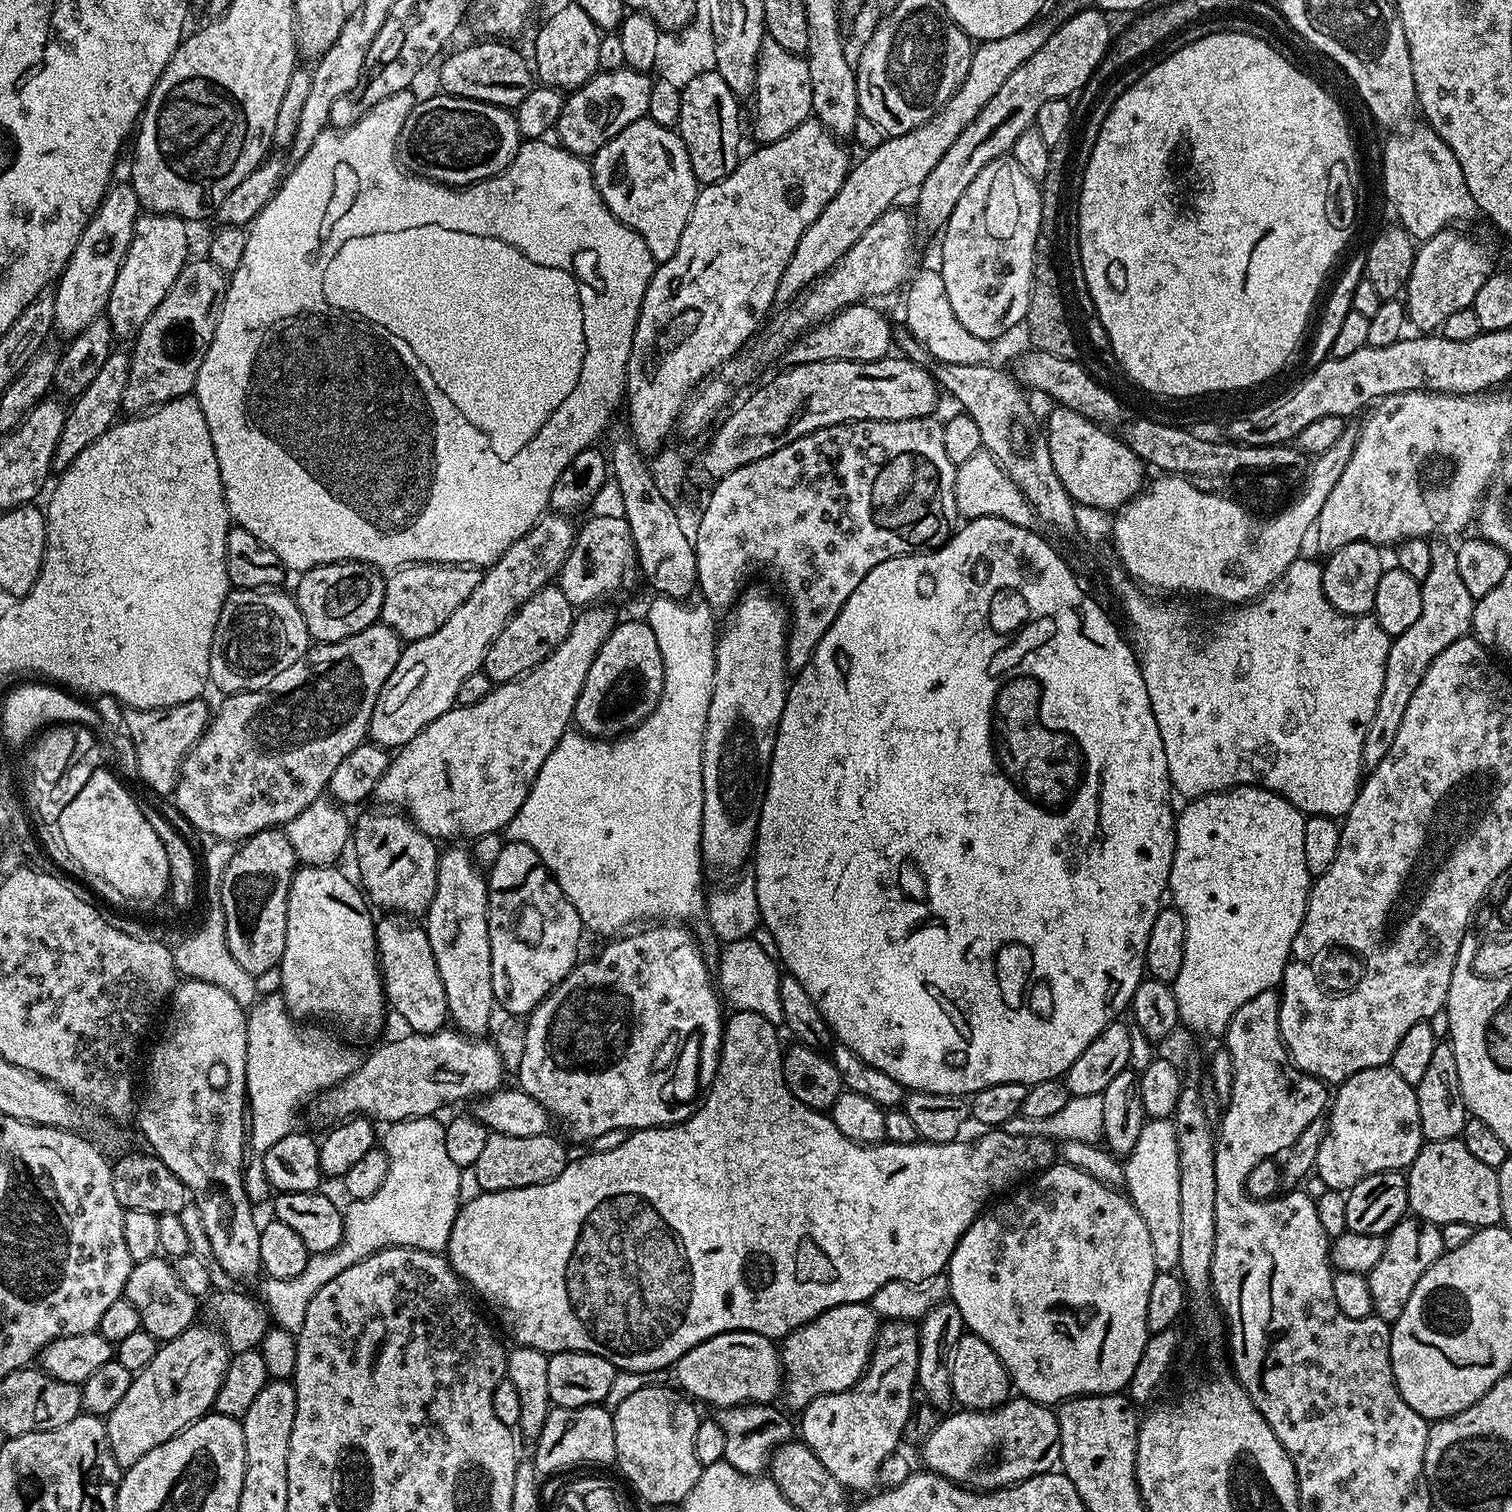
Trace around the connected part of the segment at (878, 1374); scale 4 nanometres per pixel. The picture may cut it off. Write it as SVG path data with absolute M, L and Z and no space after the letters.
M889 1320L881 1323L876 1333L876 1347L872 1350L872 1358L868 1361L868 1367L865 1368L858 1383L844 1392L814 1398L814 1402L807 1404L799 1413L798 1432L803 1443L808 1445L808 1449L818 1458L818 1462L822 1462L822 1466L826 1466L826 1470L830 1470L830 1474L838 1478L844 1489L853 1493L854 1491L864 1492L860 1494L871 1493L877 1487L882 1462L891 1452L901 1447L906 1418L910 1418L914 1407L912 1391L915 1393L918 1388L916 1375L919 1345L920 1329L915 1323L907 1320Z

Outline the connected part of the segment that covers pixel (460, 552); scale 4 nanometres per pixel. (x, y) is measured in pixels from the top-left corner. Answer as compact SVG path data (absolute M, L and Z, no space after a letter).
M408 90L390 94L390 98L382 98L378 106L362 114L362 118L354 122L354 126L343 130L325 130L318 134L314 146L310 146L310 154L306 154L302 162L291 165L274 198L270 198L270 202L256 215L256 219L247 229L246 254L242 254L242 262L227 281L218 326L198 370L194 395L202 414L206 414L206 426L210 426L210 442L214 442L214 454L218 454L218 470L222 474L229 517L239 527L250 530L250 534L254 534L258 542L270 546L270 550L278 554L285 569L292 571L293 568L293 573L296 574L308 572L320 564L338 564L345 560L371 564L372 567L381 570L395 570L410 564L462 564L484 570L500 560L502 554L506 554L506 550L510 550L510 546L514 546L514 542L526 535L540 521L541 516L549 511L548 499L558 476L570 462L573 462L575 455L597 443L595 440L611 422L616 407L619 404L621 407L626 396L630 346L634 342L634 330L638 322L637 311L642 306L642 298L658 267L658 261L652 257L640 235L626 227L618 218L614 218L606 202L602 202L592 177L591 163L583 156L567 152L559 143L547 144L549 141L544 138L524 140L507 170L499 172L489 180L480 180L477 184L463 188L450 188L446 184L425 180L423 176L412 175L402 167L396 154L396 141L400 138L402 126L410 110L418 102L417 97L412 97L412 94Z

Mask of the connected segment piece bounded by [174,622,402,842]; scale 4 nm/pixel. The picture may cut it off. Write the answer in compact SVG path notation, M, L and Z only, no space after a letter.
M377 622L366 630L362 630L345 640L339 640L333 644L320 644L318 650L320 650L321 656L312 657L312 654L305 655L300 664L301 669L304 668L304 672L292 684L286 685L278 692L272 692L276 690L233 692L223 697L224 701L221 702L220 709L215 709L207 728L200 736L200 740L190 749L184 759L174 793L177 810L198 831L205 832L208 836L216 836L212 838L220 842L243 842L249 836L258 834L267 828L285 826L298 814L301 814L302 810L306 810L312 802L321 799L325 795L328 783L330 782L330 774L334 774L338 762L342 762L342 758L346 758L346 754L350 754L350 750L354 750L354 746L365 743L368 736L368 723L374 710L374 702L378 702L378 694L382 690L386 678L390 678L394 666L400 661L402 651L400 636L390 626Z

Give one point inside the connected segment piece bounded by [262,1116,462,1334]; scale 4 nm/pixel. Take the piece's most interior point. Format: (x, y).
(415, 1208)

